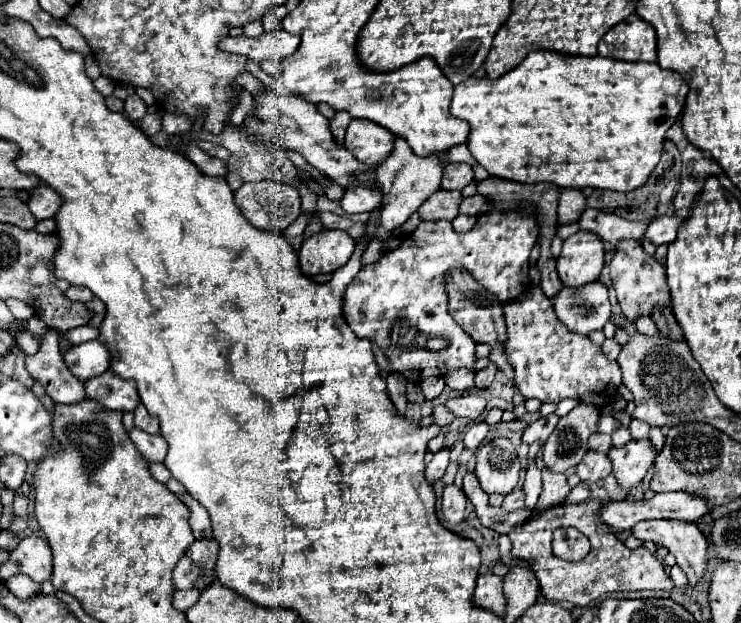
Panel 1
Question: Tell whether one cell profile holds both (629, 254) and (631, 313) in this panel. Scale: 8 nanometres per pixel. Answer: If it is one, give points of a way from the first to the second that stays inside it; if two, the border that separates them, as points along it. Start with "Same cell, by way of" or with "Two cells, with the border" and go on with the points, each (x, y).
Same cell, by way of (628, 282)

